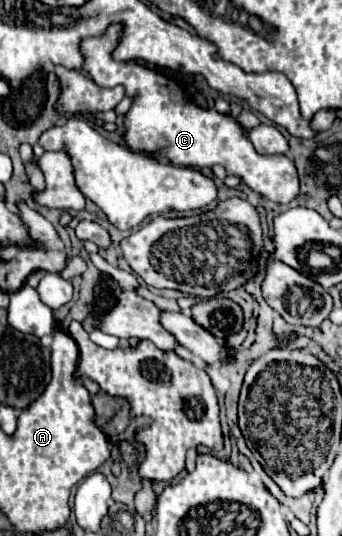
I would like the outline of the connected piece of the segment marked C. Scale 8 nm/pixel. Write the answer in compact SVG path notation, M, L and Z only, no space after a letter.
M111 25L103 37L85 39L81 43L81 51L85 55L85 69L91 73L91 79L97 85L123 85L125 93L135 97L125 117L125 139L133 151L157 151L171 163L185 167L211 167L221 163L229 175L241 177L247 187L275 203L289 203L299 195L297 169L287 155L259 155L233 117L225 117L215 109L201 109L193 103L191 95L179 81L167 79L165 75L141 65L115 63L111 59L111 49L115 47L117 39L119 25Z

